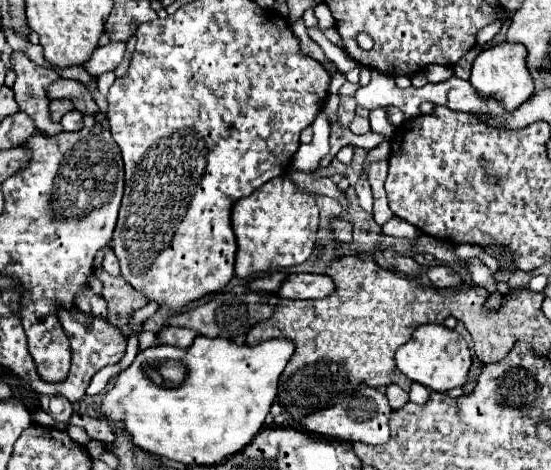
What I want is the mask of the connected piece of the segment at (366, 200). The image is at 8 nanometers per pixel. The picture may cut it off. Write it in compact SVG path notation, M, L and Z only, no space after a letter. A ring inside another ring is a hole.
M364 168L364 172L362 172L362 176L360 176L360 180L356 182L356 194L358 194L358 200L360 200L360 206L366 210L366 212L372 212L372 190L370 190L370 184L368 184L368 180L366 180L366 168Z

